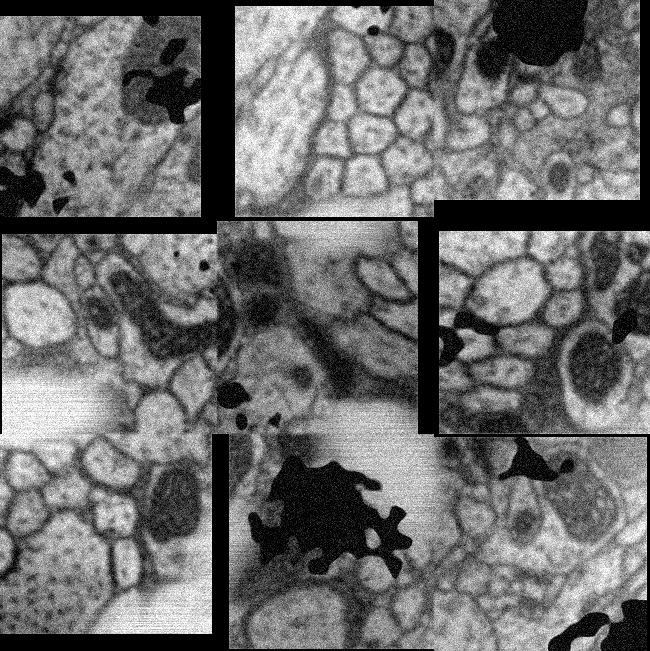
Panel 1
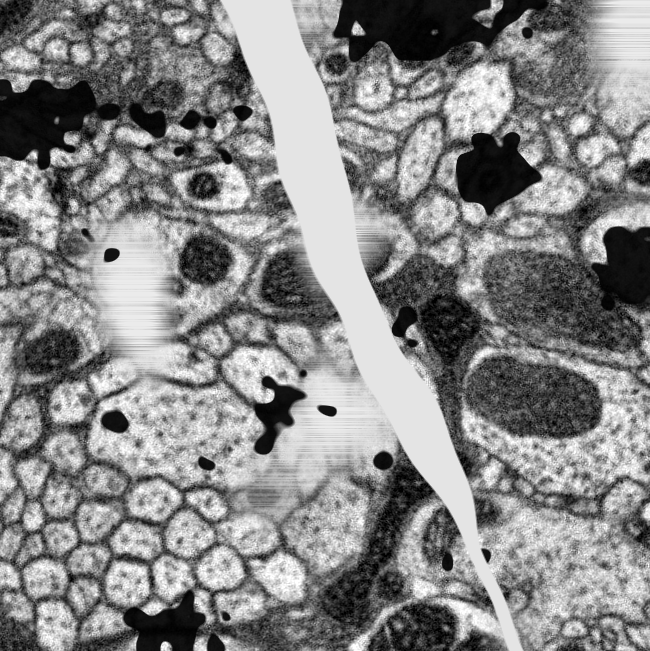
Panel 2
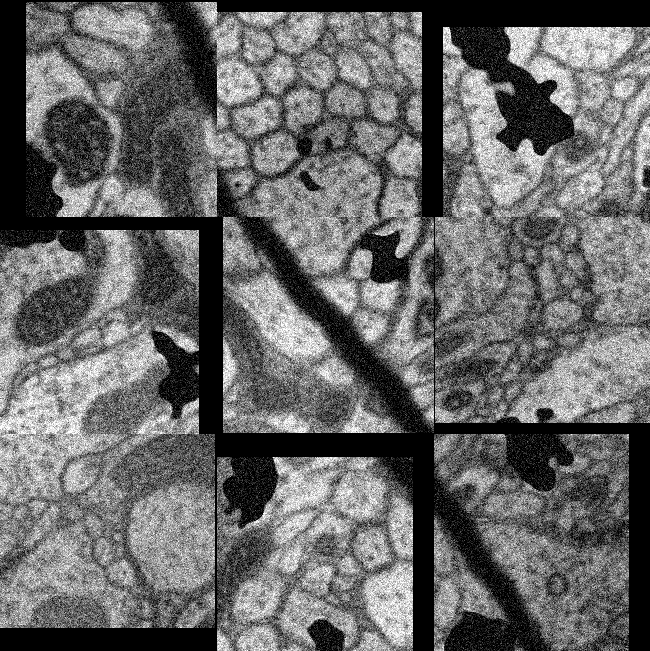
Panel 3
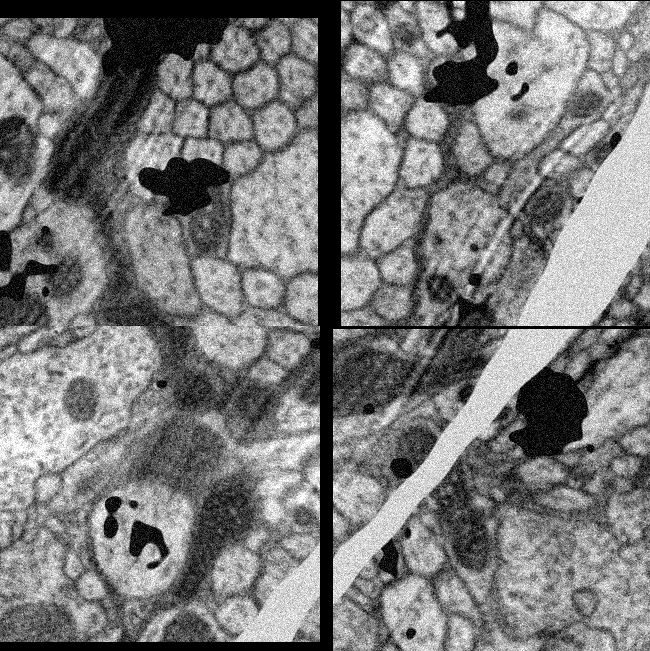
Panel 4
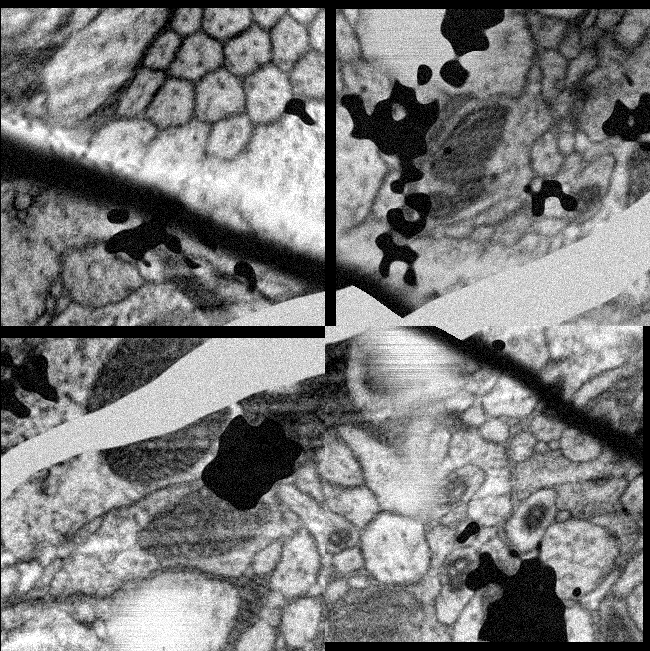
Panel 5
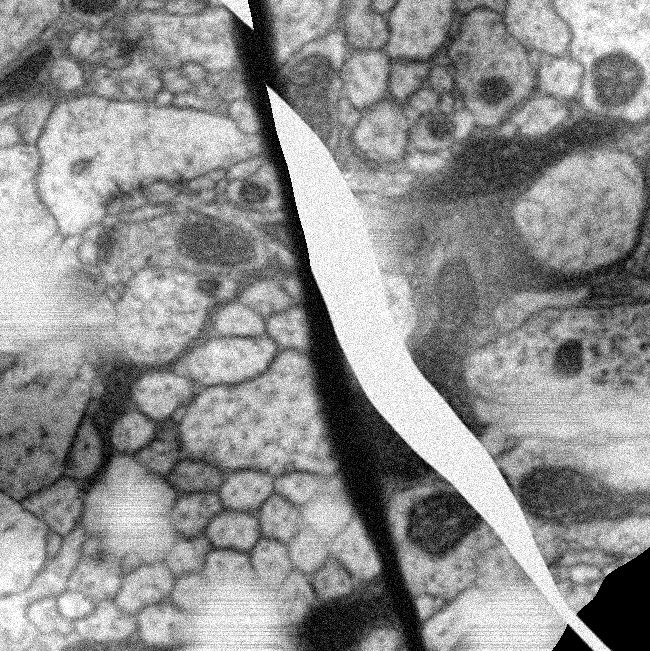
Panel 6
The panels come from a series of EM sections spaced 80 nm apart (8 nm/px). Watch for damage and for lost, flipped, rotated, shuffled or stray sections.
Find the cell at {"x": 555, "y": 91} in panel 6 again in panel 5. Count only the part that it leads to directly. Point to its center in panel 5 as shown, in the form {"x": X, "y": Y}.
{"x": 300, "y": 620}

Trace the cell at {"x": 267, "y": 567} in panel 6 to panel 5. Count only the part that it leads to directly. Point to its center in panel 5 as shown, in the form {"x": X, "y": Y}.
{"x": 195, "y": 56}

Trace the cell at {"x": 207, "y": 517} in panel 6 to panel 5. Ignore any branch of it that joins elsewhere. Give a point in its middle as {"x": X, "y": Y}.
{"x": 289, "y": 39}

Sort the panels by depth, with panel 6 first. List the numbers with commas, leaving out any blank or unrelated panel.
6, 4, 3, 2, 1, 5

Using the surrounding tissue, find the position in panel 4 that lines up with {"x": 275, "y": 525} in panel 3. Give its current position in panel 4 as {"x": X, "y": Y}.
{"x": 240, "y": 489}

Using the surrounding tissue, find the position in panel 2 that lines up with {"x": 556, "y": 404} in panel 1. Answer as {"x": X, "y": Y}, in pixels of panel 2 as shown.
{"x": 392, "y": 291}

